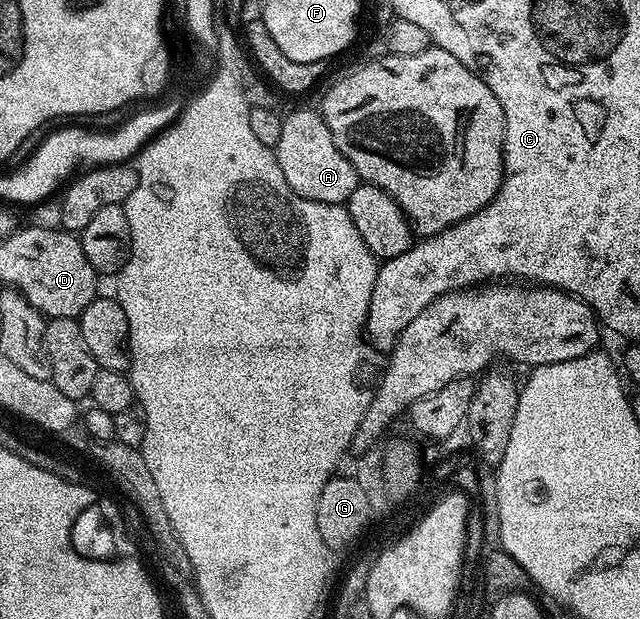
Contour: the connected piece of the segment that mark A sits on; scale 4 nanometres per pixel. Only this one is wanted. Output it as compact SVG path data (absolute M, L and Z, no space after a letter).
M316 109L293 110L282 117L281 123L283 132L279 132L275 153L287 184L291 184L293 191L307 200L319 200L323 204L336 206L348 203L359 179L351 160L335 148L335 140L331 136L331 128L327 128L325 117Z

